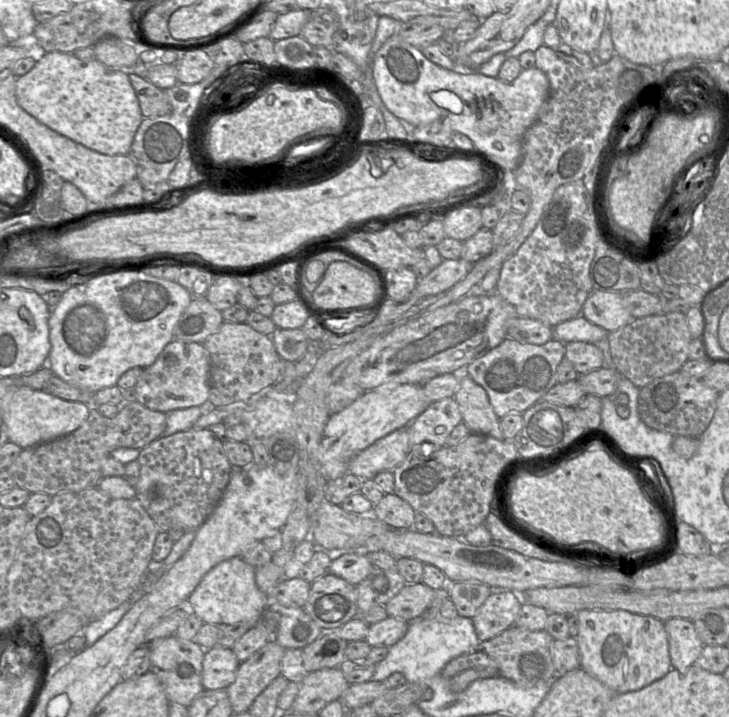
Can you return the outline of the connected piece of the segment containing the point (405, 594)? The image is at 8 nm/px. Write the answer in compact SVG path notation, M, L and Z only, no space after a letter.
M423 582L408 584L384 606L389 617L412 622L425 614L435 594Z

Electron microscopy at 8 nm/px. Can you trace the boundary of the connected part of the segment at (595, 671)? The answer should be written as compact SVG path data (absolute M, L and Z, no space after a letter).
M584 609L576 614L579 627L575 636L581 656L581 668L607 685L615 694L640 690L664 677L672 668L665 622L626 610Z

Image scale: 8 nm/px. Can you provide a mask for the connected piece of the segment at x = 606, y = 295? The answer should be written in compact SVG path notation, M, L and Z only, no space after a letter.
M593 290L583 304L581 315L591 323L610 332L632 320L620 292Z

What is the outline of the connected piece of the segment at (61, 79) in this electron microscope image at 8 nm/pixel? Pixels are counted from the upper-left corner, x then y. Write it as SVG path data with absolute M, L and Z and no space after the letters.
M37 43L35 65L16 79L16 100L21 108L57 133L105 155L126 155L143 121L140 105L127 70L115 69L96 59L81 60L71 53L45 52Z

